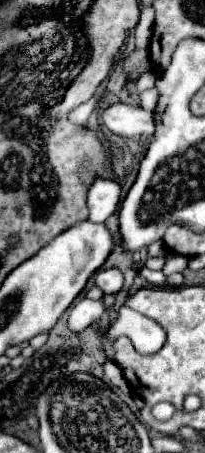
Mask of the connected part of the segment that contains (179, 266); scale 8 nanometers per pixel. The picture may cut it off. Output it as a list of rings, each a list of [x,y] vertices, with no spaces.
[[[169,254],[167,256],[167,262],[163,266],[163,272],[169,276],[173,272],[183,272],[187,268],[187,258],[185,256],[179,256],[179,254]]]

